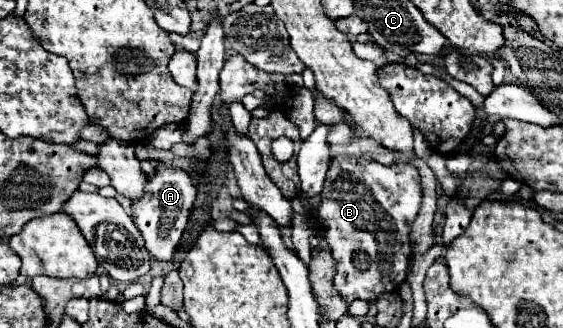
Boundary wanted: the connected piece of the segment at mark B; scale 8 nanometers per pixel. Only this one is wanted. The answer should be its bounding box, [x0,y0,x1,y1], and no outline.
[319,160,421,304]

